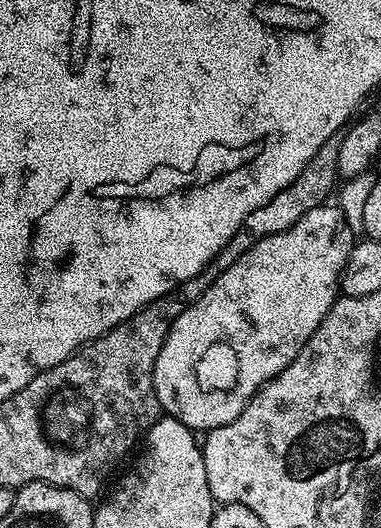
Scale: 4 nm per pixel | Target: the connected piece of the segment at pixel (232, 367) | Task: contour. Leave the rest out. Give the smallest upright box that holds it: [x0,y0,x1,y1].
[154,204,351,432]

